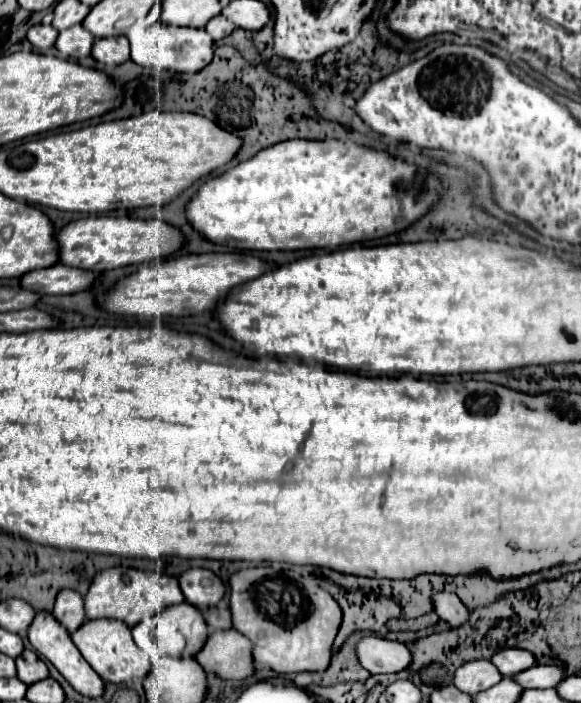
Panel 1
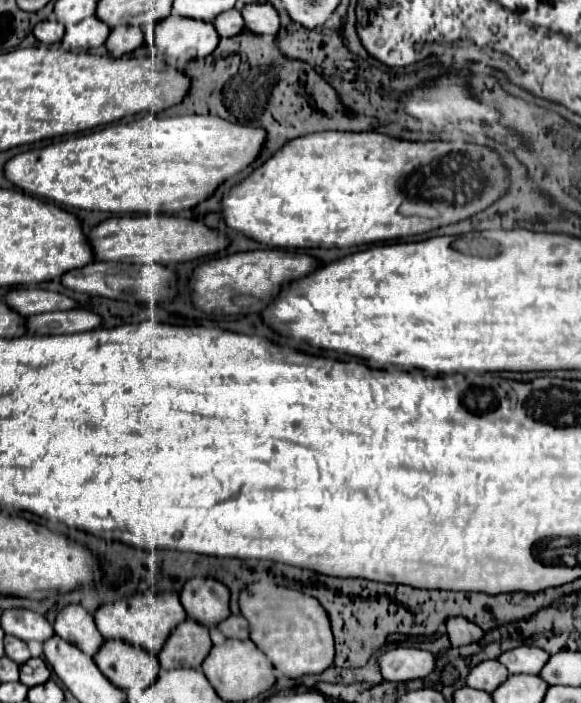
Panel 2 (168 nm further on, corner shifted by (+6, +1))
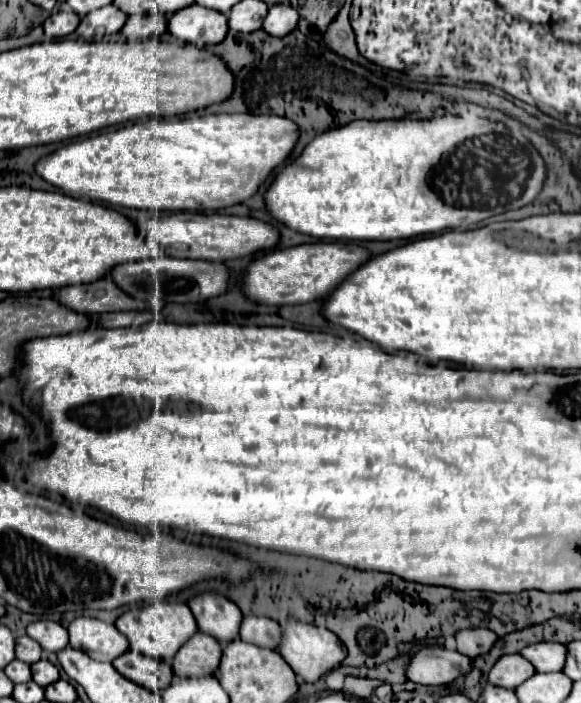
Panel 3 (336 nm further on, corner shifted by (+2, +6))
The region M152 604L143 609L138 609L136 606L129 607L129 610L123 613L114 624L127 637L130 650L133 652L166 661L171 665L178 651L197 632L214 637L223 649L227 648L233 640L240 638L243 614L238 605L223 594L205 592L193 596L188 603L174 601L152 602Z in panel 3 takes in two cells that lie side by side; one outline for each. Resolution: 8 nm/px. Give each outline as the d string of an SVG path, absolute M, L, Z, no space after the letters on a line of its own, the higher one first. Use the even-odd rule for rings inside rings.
M197 594L190 598L187 604L193 612L199 632L214 637L221 648L227 648L233 640L240 638L243 614L238 605L223 594Z
M174 601L152 602L152 604L143 609L138 609L136 606L129 607L114 625L129 640L131 651L166 661L171 665L178 651L199 632L199 628L187 603Z

